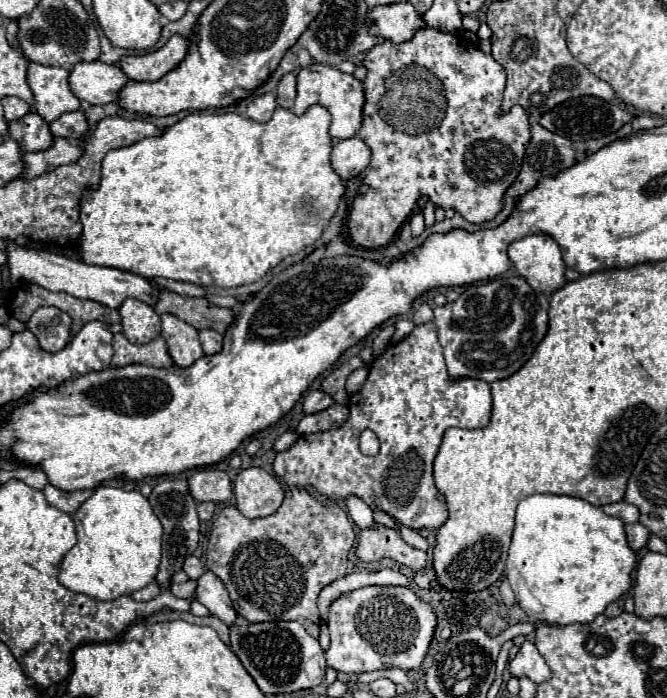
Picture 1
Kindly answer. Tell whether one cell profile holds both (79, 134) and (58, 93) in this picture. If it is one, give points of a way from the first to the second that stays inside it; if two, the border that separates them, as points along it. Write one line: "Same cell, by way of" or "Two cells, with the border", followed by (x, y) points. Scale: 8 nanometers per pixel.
Two cells, with the border (49, 123), (54, 122), (55, 120), (57, 120), (57, 118), (59, 118), (59, 116), (62, 116), (67, 112), (76, 112), (77, 110), (83, 108)

